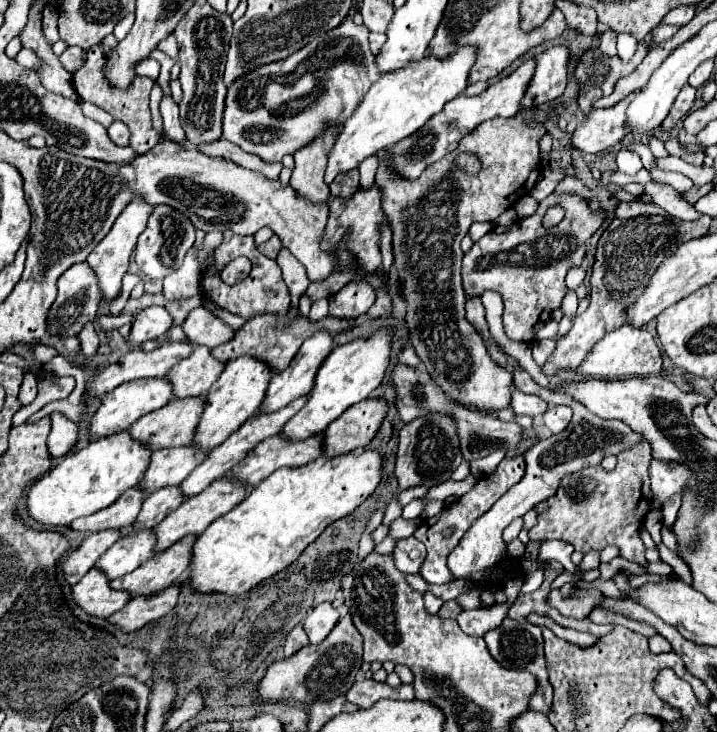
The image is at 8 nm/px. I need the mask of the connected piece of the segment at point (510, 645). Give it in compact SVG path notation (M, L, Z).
M509 616L503 620L503 624L491 632L485 634L485 642L487 642L487 648L491 652L491 656L505 668L515 668L515 670L525 670L525 672L531 672L539 686L535 688L537 692L553 692L549 680L547 680L547 668L545 668L545 656L543 656L543 636L541 636L541 628L523 620L523 622L517 622L517 620L511 620Z

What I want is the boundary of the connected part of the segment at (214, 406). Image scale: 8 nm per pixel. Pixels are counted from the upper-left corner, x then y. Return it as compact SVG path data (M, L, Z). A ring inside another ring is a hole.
M241 356L237 360L227 362L219 380L205 394L205 406L203 406L201 420L195 428L193 444L203 452L207 450L211 452L215 446L225 442L225 438L229 438L247 418L251 418L255 410L259 410L265 398L269 380L271 380L271 368L251 356Z

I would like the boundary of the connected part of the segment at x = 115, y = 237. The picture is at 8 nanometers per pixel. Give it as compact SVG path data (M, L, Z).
M133 198L127 208L119 214L119 218L115 220L111 232L97 244L97 248L89 254L87 262L91 264L91 268L95 270L97 278L99 278L99 288L103 292L103 300L113 300L119 292L121 292L121 278L123 274L127 272L129 268L129 258L131 258L131 252L135 250L135 244L137 244L137 238L139 234L145 230L147 226L147 220L153 212L153 206L147 204L143 198Z

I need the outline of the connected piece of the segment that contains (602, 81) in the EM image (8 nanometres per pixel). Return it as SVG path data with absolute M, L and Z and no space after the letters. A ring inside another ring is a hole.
M651 34L637 42L637 52L629 62L621 62L619 56L603 56L599 48L591 48L583 52L577 62L575 78L579 86L579 108L589 114L593 110L593 102L601 96L609 96L615 84L631 74L637 64L645 58L651 44Z

